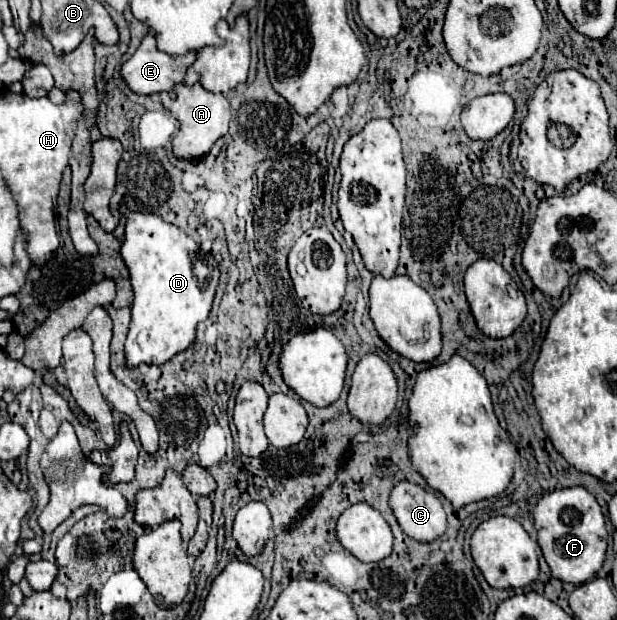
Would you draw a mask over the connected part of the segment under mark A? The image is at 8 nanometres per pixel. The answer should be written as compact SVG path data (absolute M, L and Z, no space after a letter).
M177 84L173 90L175 90L175 98L171 98L167 92L161 92L163 106L179 120L179 132L173 138L173 152L179 158L187 158L187 160L205 156L211 150L211 146L229 130L229 118L231 118L229 100L223 94L207 92L201 84L195 86Z

